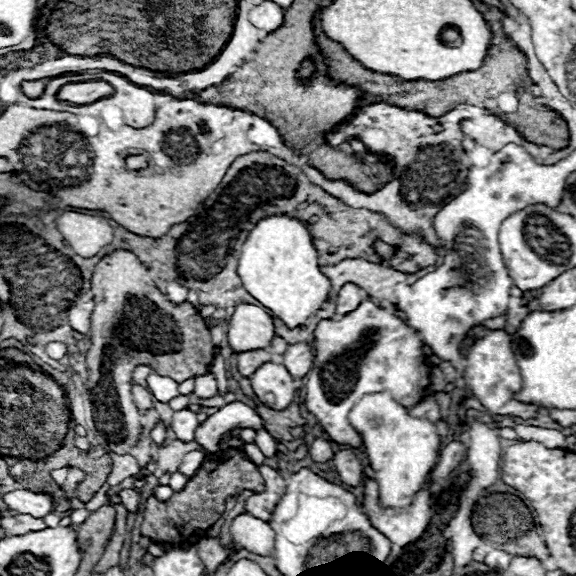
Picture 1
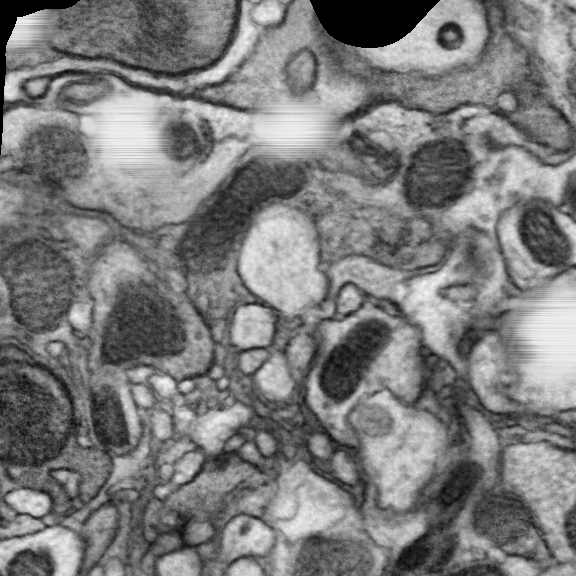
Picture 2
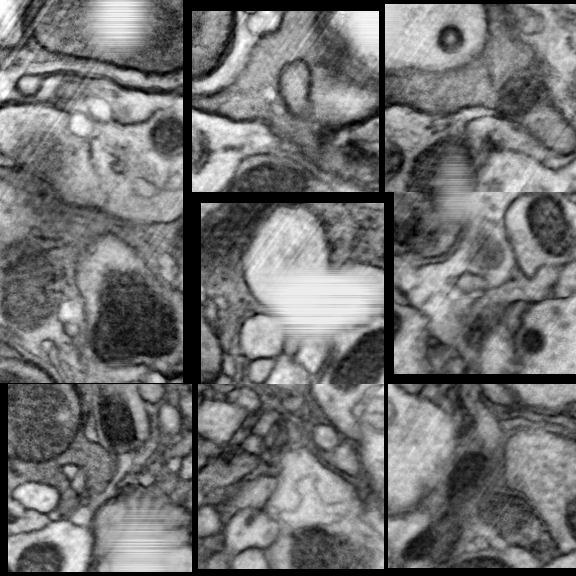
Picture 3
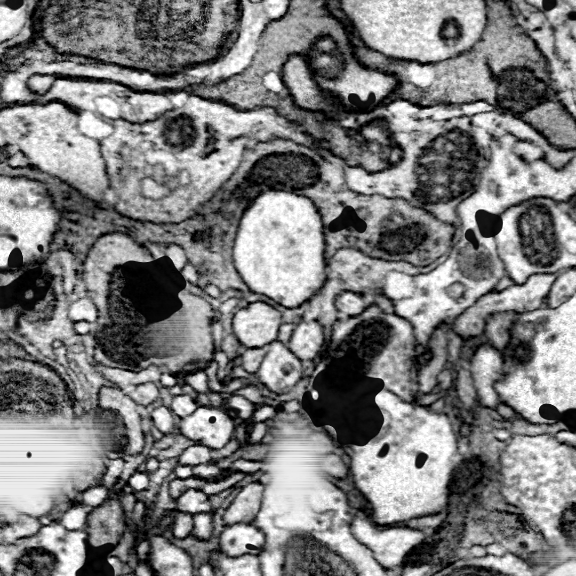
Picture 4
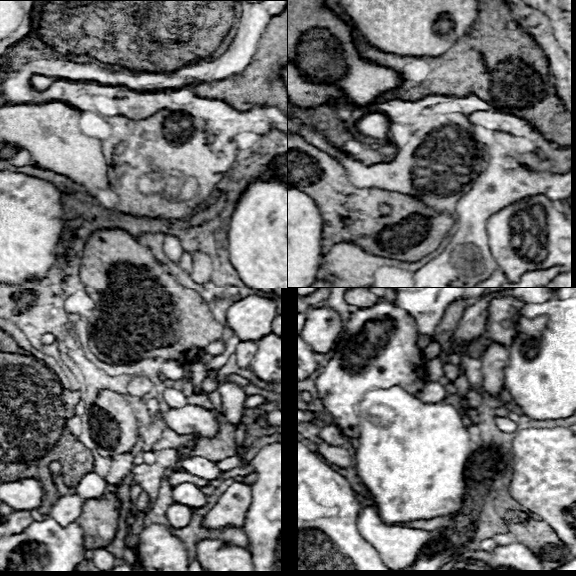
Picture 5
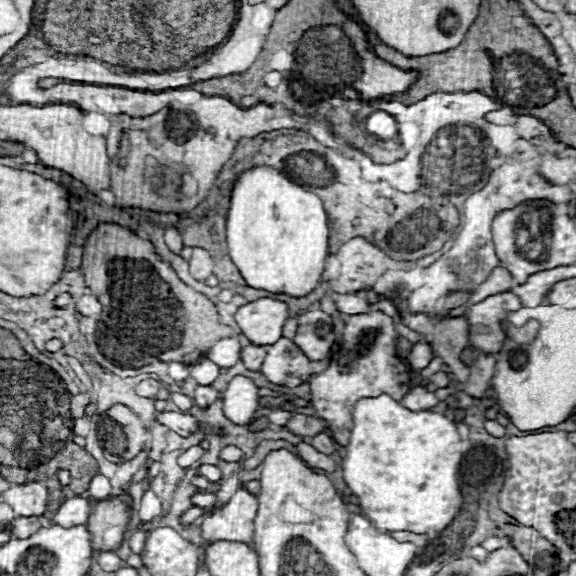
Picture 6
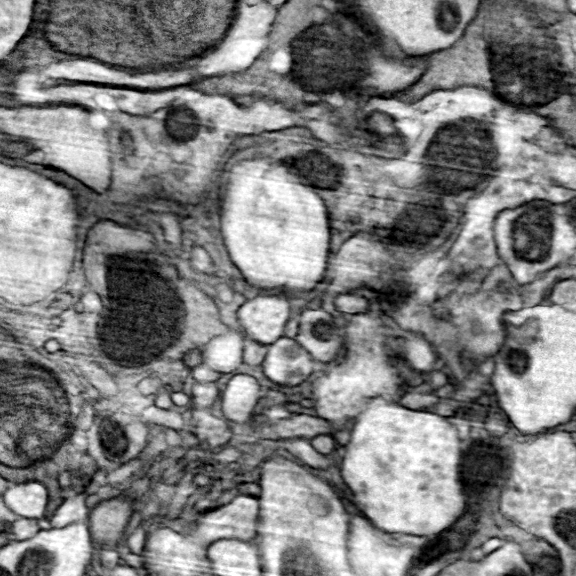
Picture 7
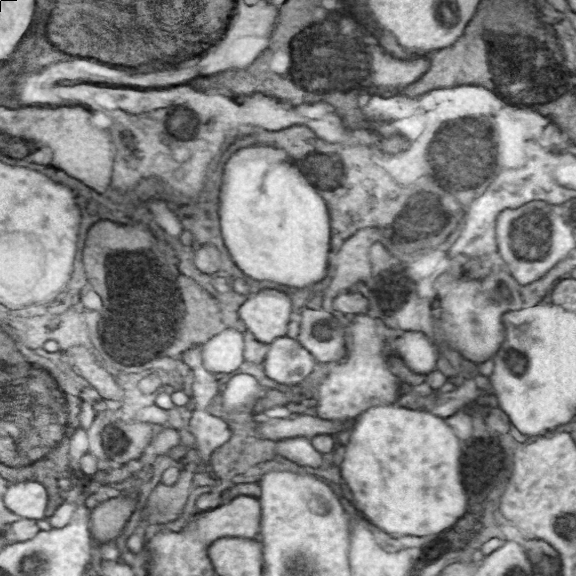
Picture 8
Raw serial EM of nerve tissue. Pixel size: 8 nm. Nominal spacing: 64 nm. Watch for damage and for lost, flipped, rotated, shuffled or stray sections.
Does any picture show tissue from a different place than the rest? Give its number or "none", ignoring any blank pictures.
none

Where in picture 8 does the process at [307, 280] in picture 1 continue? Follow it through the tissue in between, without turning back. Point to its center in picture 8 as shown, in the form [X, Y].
[277, 227]

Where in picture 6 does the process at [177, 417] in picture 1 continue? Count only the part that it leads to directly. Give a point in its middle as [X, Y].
[185, 404]

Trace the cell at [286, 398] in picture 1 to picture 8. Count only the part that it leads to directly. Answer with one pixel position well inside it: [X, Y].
[288, 362]

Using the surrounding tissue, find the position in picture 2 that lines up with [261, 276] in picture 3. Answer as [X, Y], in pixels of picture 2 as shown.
[253, 266]

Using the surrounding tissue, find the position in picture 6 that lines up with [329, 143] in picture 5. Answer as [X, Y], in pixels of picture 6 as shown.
[335, 145]

